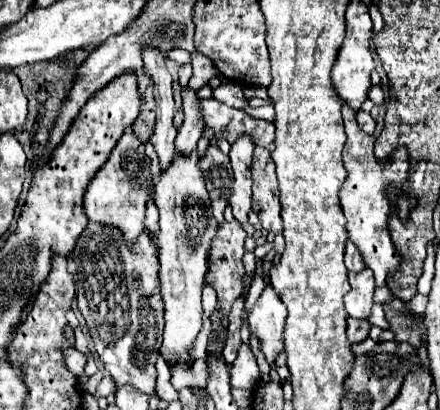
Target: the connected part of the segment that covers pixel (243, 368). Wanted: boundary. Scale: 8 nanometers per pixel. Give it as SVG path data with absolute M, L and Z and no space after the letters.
M241 344L237 350L237 358L229 368L231 374L231 386L233 388L243 388L243 390L251 390L255 388L255 384L261 378L261 372L255 364L255 356L251 352L251 348L247 344Z

